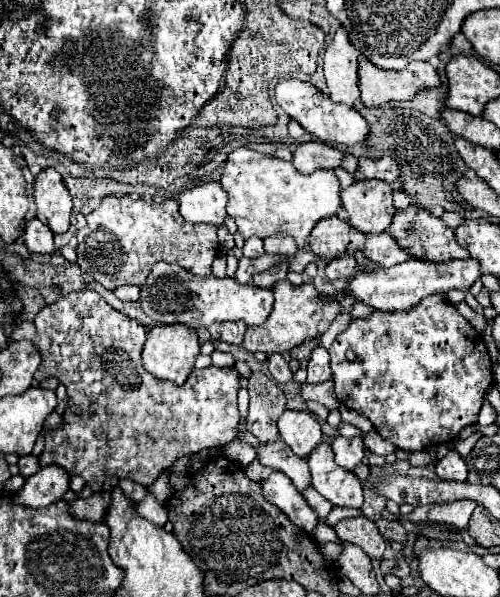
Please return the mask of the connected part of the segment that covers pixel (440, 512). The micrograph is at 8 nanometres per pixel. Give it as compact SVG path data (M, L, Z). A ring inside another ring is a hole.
M390 499L386 500L388 510L397 518L410 522L425 522L425 520L433 520L433 522L445 522L449 526L457 526L457 528L467 528L469 516L475 510L475 502L473 500L457 500L451 504L429 504L429 506L419 506L415 508L411 514L401 516L399 506Z

